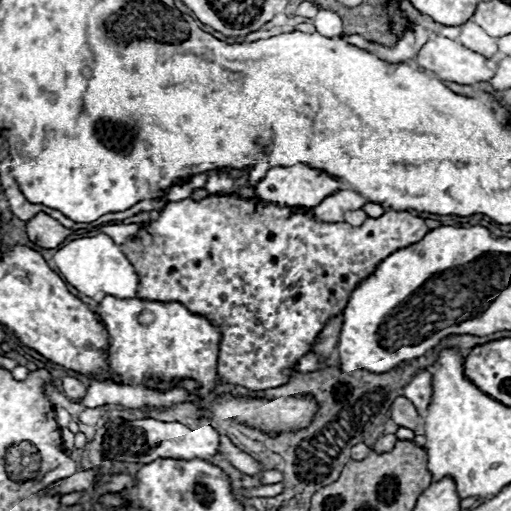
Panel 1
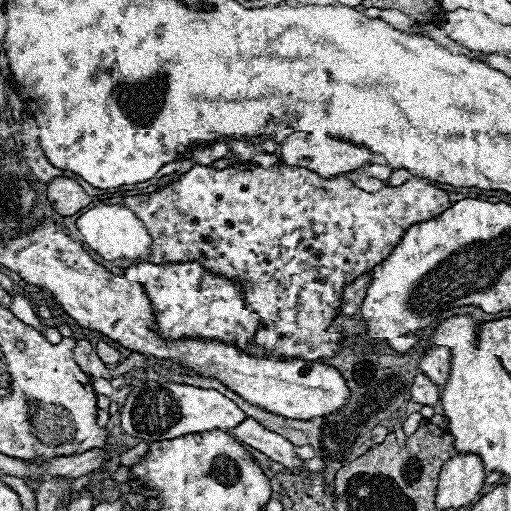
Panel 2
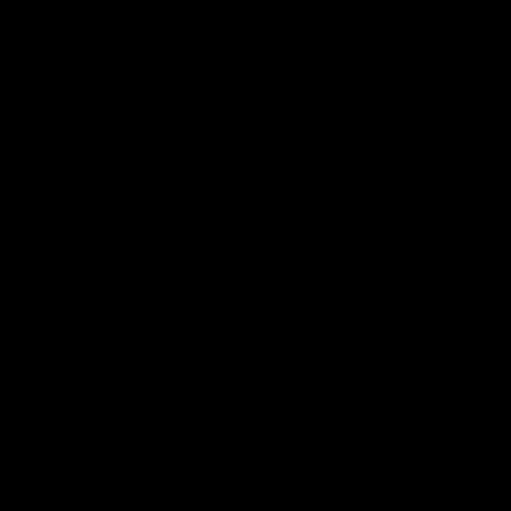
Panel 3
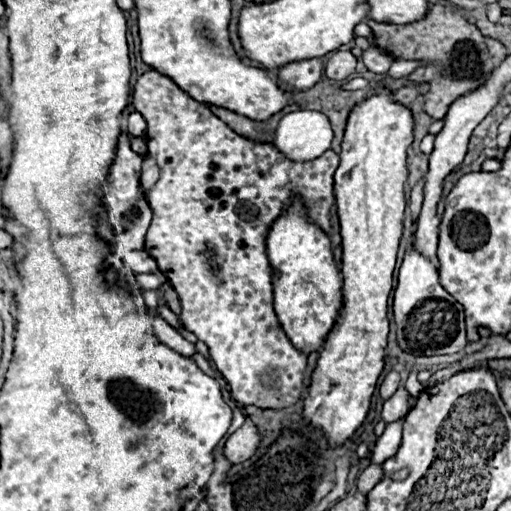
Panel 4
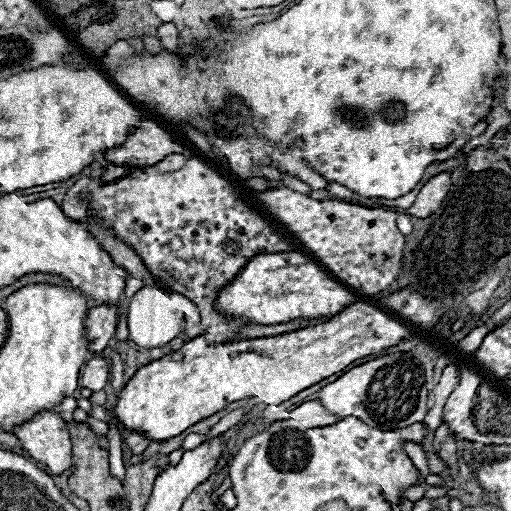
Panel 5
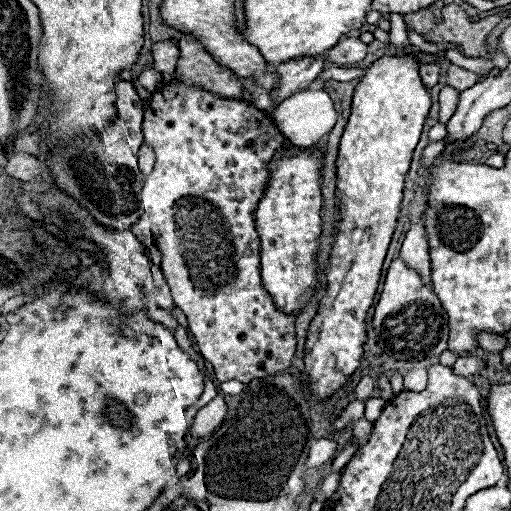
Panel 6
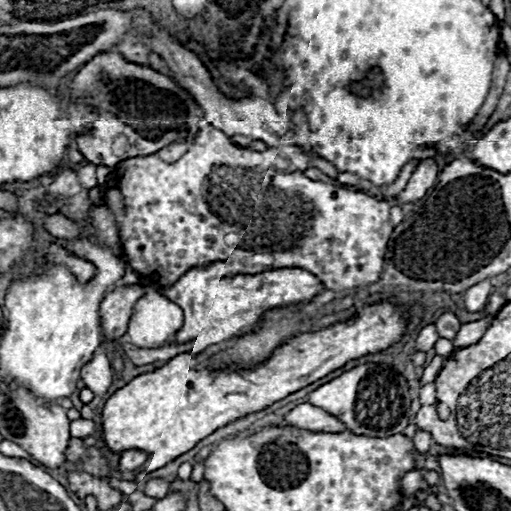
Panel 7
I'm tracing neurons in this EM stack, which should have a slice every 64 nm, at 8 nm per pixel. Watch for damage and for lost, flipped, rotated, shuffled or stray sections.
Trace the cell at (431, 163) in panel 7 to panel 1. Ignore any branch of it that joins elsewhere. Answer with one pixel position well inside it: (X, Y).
(44, 232)

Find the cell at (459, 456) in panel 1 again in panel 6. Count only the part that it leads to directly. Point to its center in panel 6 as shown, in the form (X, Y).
(301, 12)

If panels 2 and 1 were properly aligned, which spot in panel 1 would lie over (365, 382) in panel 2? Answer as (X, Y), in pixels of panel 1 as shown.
(343, 402)

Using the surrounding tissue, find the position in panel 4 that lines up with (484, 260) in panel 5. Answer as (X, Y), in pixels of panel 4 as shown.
(311, 478)

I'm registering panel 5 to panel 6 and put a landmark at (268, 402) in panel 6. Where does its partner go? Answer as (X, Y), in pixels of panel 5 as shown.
(423, 256)

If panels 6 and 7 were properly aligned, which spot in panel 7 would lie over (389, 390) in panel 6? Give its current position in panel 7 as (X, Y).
(431, 370)

